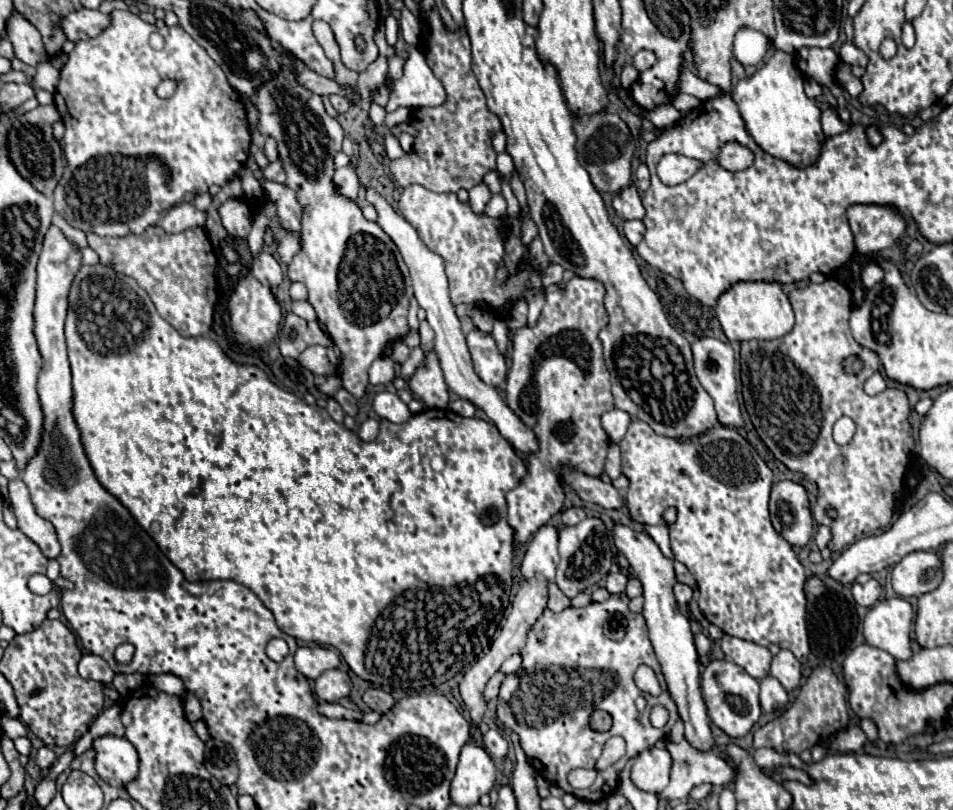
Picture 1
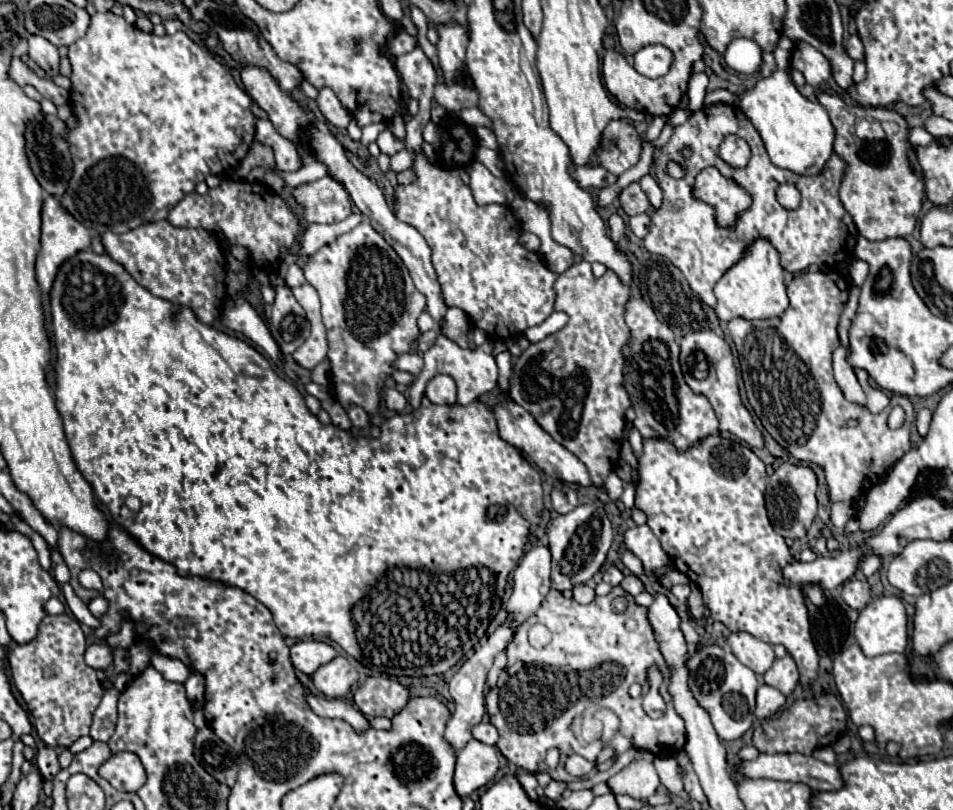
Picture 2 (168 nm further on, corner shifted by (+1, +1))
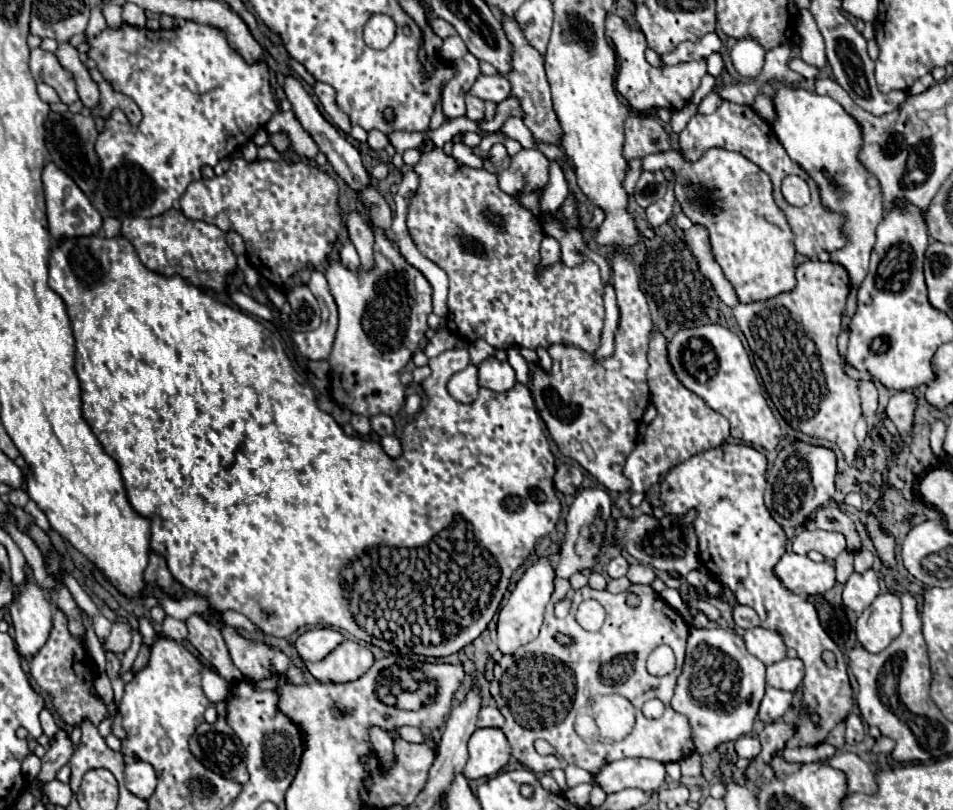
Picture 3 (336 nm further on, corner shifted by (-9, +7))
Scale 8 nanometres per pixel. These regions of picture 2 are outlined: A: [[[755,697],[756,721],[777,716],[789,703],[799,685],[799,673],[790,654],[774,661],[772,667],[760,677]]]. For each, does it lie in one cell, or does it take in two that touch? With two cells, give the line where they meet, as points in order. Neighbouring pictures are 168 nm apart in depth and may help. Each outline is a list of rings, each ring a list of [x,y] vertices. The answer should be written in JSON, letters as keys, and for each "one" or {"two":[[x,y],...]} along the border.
{"A":{"two":[[761,683],[777,688],[788,699]]}}

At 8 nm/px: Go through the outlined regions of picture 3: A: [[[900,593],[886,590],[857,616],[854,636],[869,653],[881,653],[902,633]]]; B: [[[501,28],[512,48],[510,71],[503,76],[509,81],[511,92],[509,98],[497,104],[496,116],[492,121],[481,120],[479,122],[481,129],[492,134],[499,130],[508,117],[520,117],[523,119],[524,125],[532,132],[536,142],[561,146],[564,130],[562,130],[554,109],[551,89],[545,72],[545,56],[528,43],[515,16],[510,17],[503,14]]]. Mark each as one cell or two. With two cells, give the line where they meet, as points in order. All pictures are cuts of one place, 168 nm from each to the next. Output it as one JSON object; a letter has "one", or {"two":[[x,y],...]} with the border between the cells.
{"A":"one","B":{"two":[[509,98],[514,97],[519,103],[521,117]]}}

